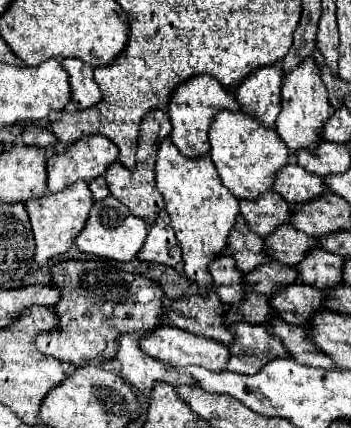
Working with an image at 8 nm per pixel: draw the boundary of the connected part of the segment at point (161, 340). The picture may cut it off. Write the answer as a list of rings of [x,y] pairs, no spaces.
[[[161,325],[157,327],[157,331],[153,331],[151,335],[147,335],[143,341],[139,341],[141,349],[163,361],[169,363],[171,367],[187,367],[187,365],[199,365],[205,367],[209,371],[225,371],[227,361],[229,361],[229,347],[223,343],[215,343],[213,339],[205,339],[201,335],[193,335],[193,333],[185,333],[179,327],[169,327],[169,325]]]

